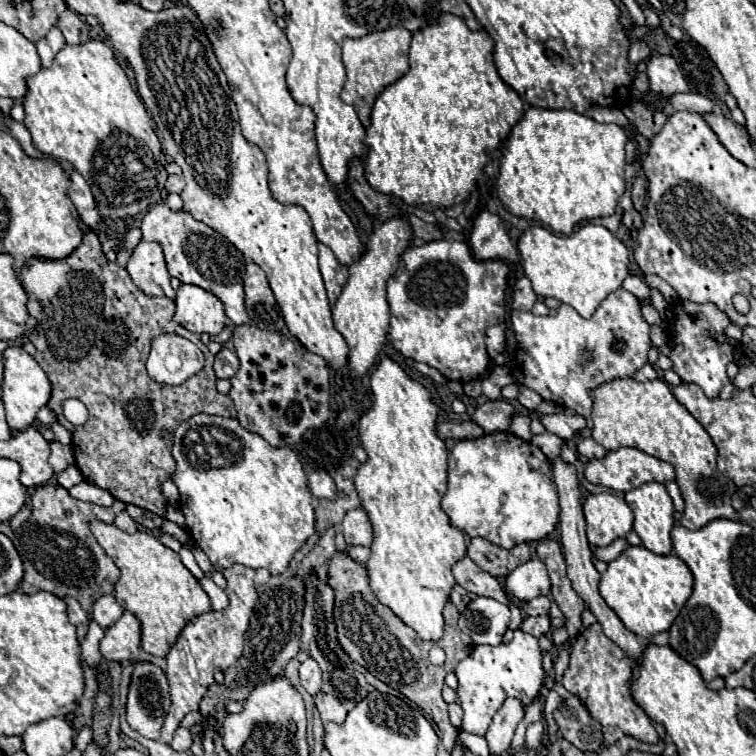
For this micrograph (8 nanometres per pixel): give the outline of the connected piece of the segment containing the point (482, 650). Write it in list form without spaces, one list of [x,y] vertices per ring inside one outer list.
[[[521,629],[515,631],[515,637],[511,643],[501,643],[497,647],[491,645],[477,645],[467,659],[463,659],[455,667],[455,675],[459,679],[457,689],[457,701],[461,703],[465,715],[463,715],[463,731],[485,735],[495,711],[499,709],[501,701],[507,697],[519,697],[525,705],[531,703],[539,695],[539,689],[543,685],[543,667],[541,667],[543,651],[539,649],[539,641],[523,633]]]

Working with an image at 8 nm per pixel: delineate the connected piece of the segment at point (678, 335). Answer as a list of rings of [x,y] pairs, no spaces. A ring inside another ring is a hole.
[[[677,301],[673,309],[675,321],[669,327],[673,371],[681,377],[681,381],[699,385],[707,397],[717,397],[723,385],[727,383],[725,367],[729,361],[733,361],[733,351],[737,345],[725,335],[729,317],[723,311],[719,311],[713,303],[697,305],[691,301]]]

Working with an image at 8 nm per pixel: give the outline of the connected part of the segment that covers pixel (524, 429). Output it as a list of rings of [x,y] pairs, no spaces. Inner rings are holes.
[[[513,417],[511,421],[511,433],[515,433],[517,437],[529,441],[533,433],[529,433],[529,419],[527,417]]]

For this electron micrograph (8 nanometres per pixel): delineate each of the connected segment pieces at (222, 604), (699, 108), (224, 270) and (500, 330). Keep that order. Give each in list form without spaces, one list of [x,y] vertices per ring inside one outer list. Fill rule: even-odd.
[[[203,577],[199,583],[201,583],[201,587],[205,589],[205,593],[211,597],[211,601],[213,601],[213,609],[215,609],[215,611],[223,611],[223,609],[229,605],[229,599],[227,599],[225,591],[219,589],[219,587],[213,583],[213,579]]]
[[[697,93],[673,95],[671,105],[675,107],[675,111],[691,111],[691,113],[699,113],[699,115],[711,113],[715,109],[715,101],[711,101],[705,95],[697,95]]]
[[[165,203],[153,205],[143,221],[141,221],[143,239],[155,239],[161,243],[167,269],[171,277],[177,277],[181,283],[197,285],[215,297],[221,299],[225,305],[225,315],[235,323],[243,325],[249,323],[245,303],[243,303],[243,277],[245,277],[245,261],[241,251],[235,249],[233,243],[229,243],[223,235],[207,227],[205,223],[191,217],[187,211],[171,211]]]
[[[493,325],[487,329],[487,351],[491,358],[505,350],[505,327],[503,325]]]

